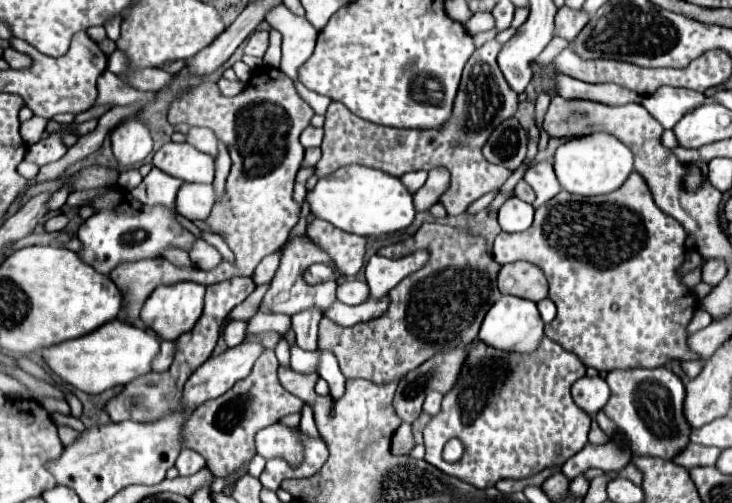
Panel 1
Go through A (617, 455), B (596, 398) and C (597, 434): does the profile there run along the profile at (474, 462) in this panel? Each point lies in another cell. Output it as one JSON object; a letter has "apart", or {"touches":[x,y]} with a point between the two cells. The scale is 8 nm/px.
{"A":{"touches":[573,455]},"B":{"touches":[574,400]},"C":{"touches":[589,429]}}

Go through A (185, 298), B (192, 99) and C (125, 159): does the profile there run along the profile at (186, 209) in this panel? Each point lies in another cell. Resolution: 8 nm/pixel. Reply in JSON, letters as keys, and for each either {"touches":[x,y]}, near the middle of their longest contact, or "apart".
{"A":"apart","B":{"touches":[210,211]},"C":"apart"}

